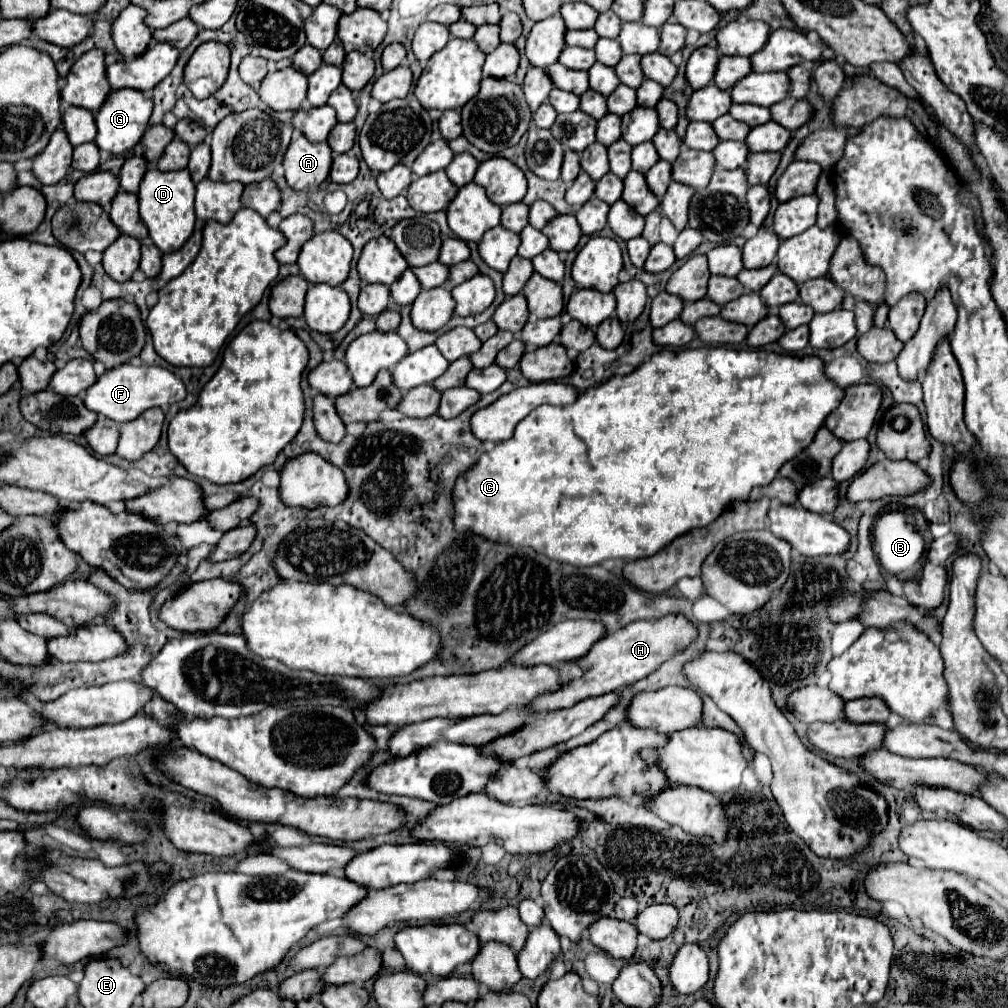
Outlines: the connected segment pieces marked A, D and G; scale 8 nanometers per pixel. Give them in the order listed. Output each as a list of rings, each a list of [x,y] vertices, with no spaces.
[[[301,135],[299,139],[291,141],[289,149],[283,155],[285,179],[297,191],[307,189],[311,185],[319,187],[327,181],[331,159],[333,151],[325,141],[311,143]]]
[[[149,167],[139,185],[139,215],[141,221],[149,229],[149,237],[163,253],[177,251],[193,233],[195,227],[195,211],[193,211],[193,197],[195,197],[195,183],[189,177],[189,171],[159,171]]]
[[[113,89],[105,103],[99,107],[95,113],[95,125],[97,125],[97,135],[95,135],[95,145],[101,151],[109,151],[113,155],[125,153],[133,145],[139,143],[139,137],[147,129],[147,121],[151,117],[153,101],[147,93],[141,93],[137,89]]]

